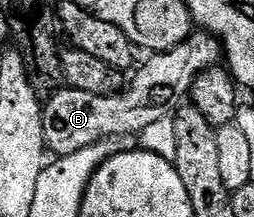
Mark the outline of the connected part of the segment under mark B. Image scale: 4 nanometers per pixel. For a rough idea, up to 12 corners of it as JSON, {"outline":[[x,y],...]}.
{"outline":[[220,39],[153,53],[129,90],[60,88],[43,103],[49,155],[138,136],[169,117]]}

